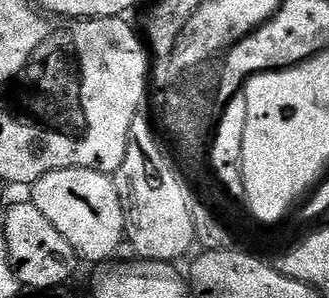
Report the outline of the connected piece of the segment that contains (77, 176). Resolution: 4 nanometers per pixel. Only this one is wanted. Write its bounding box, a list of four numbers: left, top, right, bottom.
[29,169,125,263]

